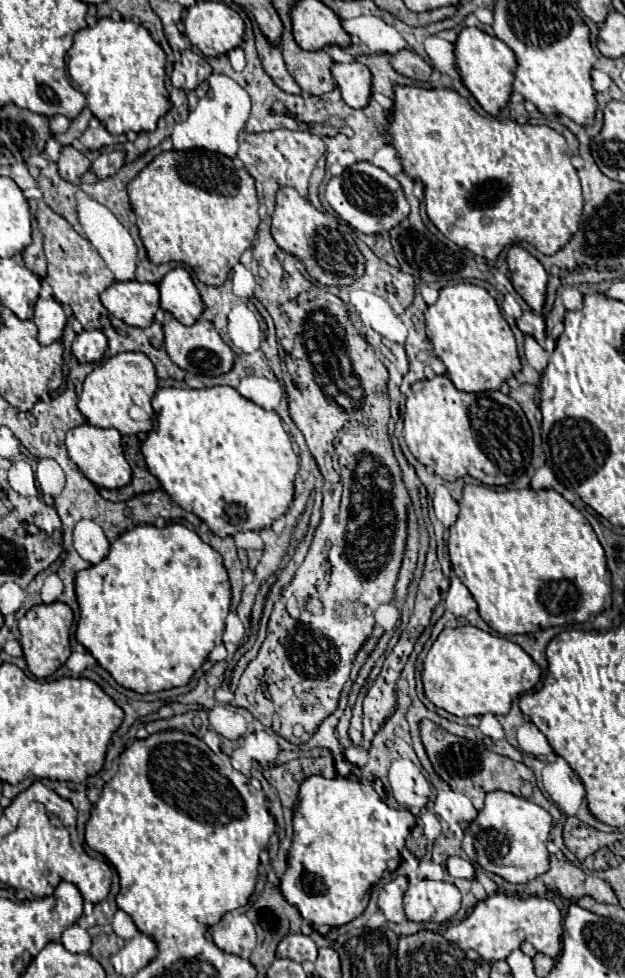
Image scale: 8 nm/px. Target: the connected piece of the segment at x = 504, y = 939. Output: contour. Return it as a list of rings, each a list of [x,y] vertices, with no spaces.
[[[497,892],[476,903],[472,913],[458,925],[452,925],[444,931],[444,937],[456,943],[460,949],[474,949],[486,961],[506,959],[514,949],[518,949],[524,941],[532,943],[536,951],[556,959],[562,949],[562,913],[560,909],[542,897],[526,897],[506,895]]]

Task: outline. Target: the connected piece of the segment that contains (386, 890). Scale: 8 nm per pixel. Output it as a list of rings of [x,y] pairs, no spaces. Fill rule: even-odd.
[[[394,877],[392,881],[388,881],[382,889],[380,889],[380,897],[378,897],[378,907],[384,913],[384,917],[392,923],[404,923],[406,915],[404,915],[404,907],[402,907],[402,899],[404,899],[404,891],[408,889],[408,879],[406,877]]]

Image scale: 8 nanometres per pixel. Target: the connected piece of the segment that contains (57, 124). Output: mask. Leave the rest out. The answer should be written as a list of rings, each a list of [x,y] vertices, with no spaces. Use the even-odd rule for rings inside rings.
[[[56,115],[56,117],[50,119],[50,131],[52,131],[52,135],[64,133],[68,129],[68,125],[70,125],[70,119],[64,117],[64,115]]]

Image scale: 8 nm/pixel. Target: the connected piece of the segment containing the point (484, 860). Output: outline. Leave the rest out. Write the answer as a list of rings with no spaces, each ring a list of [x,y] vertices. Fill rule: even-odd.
[[[492,791],[486,795],[484,809],[468,825],[462,849],[472,861],[480,863],[482,869],[496,873],[510,883],[530,883],[548,871],[546,843],[550,829],[552,815],[536,803],[506,791]]]

